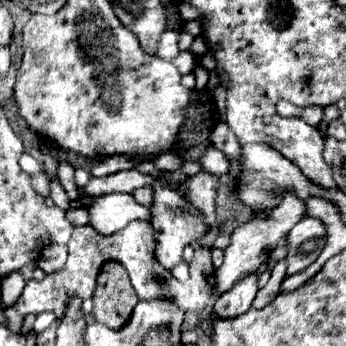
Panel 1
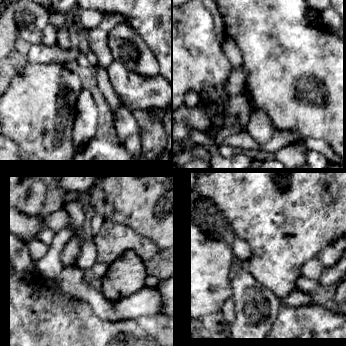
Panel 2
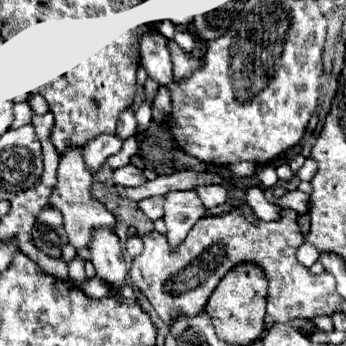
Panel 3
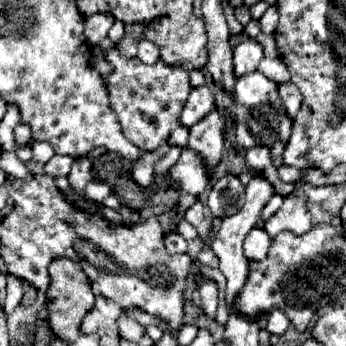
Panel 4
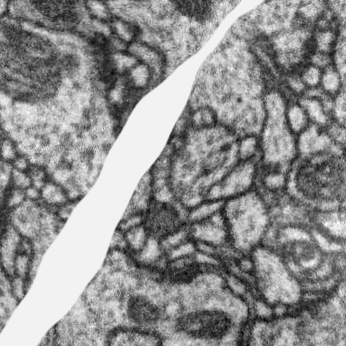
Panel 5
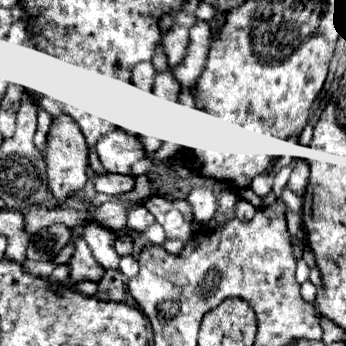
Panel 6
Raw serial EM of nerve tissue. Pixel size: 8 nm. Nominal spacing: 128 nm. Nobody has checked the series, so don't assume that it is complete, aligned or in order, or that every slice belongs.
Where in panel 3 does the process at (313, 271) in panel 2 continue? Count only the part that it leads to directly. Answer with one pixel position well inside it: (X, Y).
(22, 113)

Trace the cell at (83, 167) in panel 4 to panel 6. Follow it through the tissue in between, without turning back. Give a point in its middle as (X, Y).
(203, 205)

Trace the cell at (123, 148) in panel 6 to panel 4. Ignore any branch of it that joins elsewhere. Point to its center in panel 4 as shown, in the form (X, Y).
(147, 98)

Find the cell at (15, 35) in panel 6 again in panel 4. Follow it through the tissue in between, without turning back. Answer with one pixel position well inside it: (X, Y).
(269, 22)

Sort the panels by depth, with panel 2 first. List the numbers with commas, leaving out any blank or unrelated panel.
2, 1, 3, 6, 5, 4

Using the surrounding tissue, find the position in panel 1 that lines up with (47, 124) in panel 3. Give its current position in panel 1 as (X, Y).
(307, 133)

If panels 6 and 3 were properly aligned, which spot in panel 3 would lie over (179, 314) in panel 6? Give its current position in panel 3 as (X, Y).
(185, 294)

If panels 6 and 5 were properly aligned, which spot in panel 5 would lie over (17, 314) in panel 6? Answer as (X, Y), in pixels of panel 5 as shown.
(345, 321)

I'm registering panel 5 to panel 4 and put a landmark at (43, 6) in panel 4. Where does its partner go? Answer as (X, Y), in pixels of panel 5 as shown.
(44, 47)

